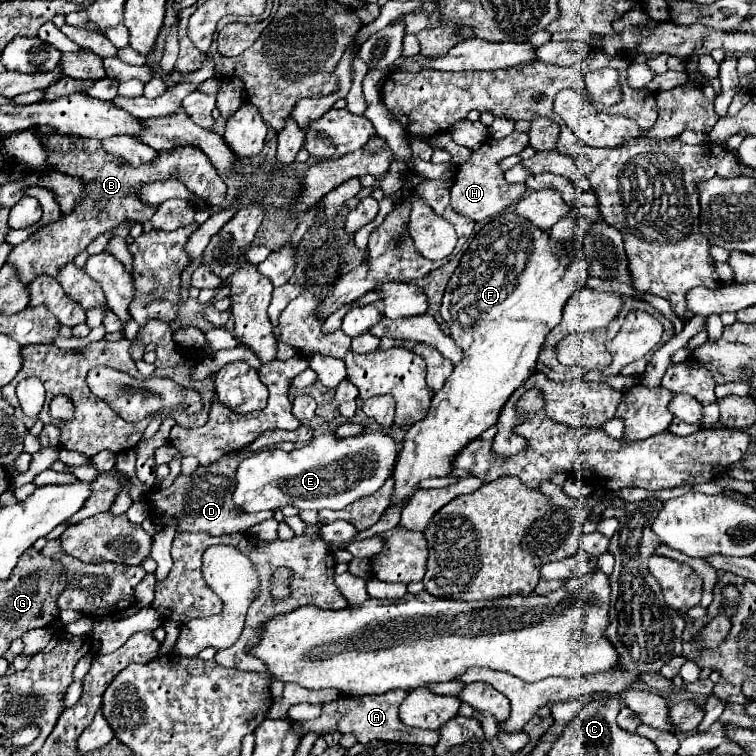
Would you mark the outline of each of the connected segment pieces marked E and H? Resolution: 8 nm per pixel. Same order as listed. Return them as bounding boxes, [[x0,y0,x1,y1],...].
[[233,433,399,513],[451,131,529,221]]

